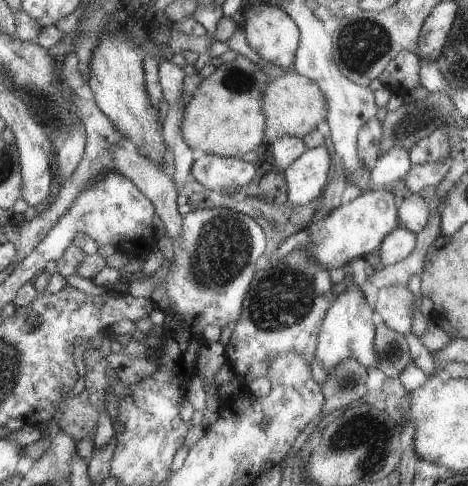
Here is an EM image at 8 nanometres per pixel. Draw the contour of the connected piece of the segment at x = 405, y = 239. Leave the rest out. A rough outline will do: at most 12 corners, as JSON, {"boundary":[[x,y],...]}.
{"boundary":[[398,227],[380,246],[387,266],[416,251],[417,235]]}

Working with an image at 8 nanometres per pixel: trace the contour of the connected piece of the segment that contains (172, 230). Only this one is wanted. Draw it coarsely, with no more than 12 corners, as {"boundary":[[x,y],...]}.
{"boundary":[[125,144],[110,148],[114,168],[153,202],[166,234],[179,238],[174,178]]}

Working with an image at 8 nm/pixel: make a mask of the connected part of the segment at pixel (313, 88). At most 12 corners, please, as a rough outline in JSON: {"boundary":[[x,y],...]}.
{"boundary":[[295,71],[268,81],[264,137],[304,138],[328,112],[324,92]]}

